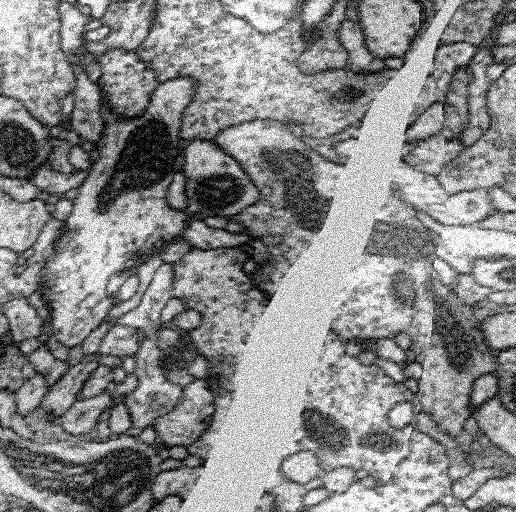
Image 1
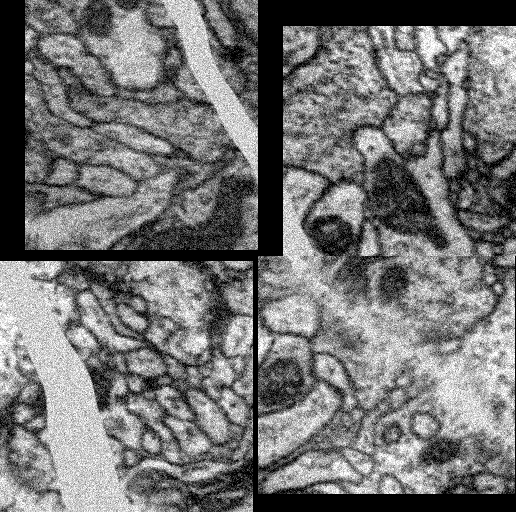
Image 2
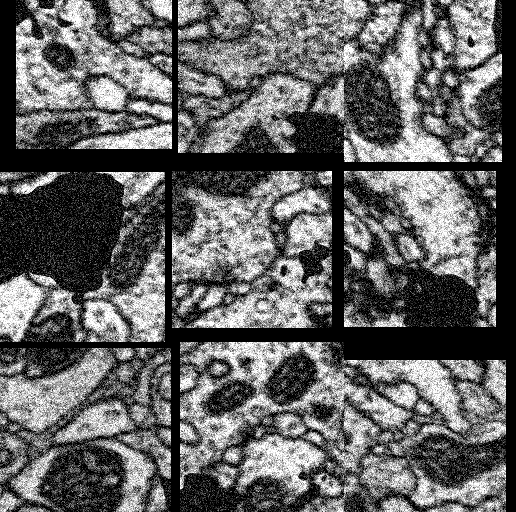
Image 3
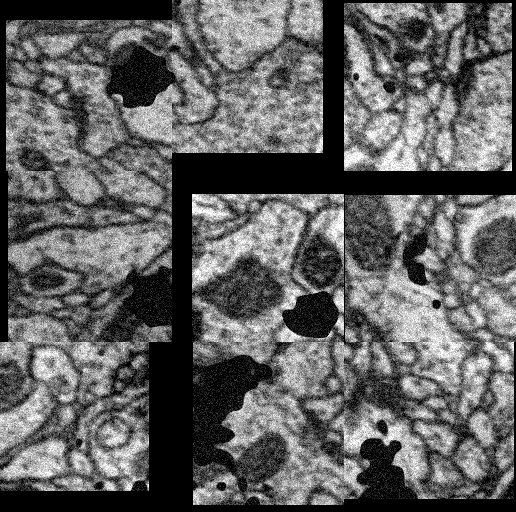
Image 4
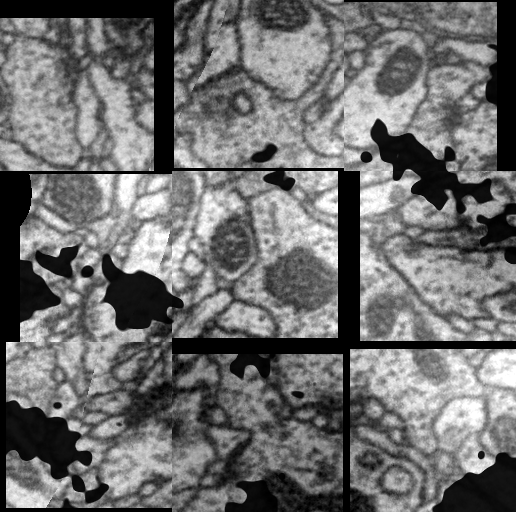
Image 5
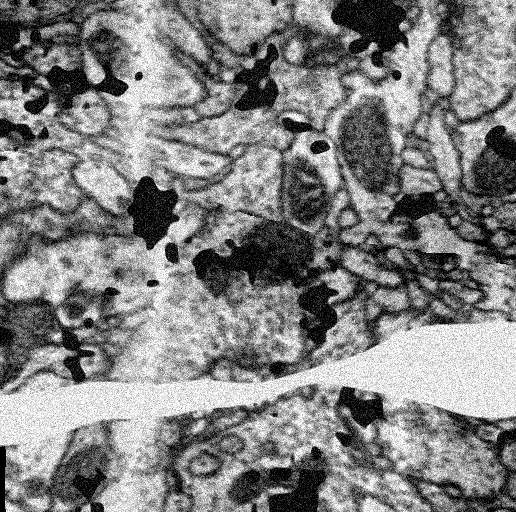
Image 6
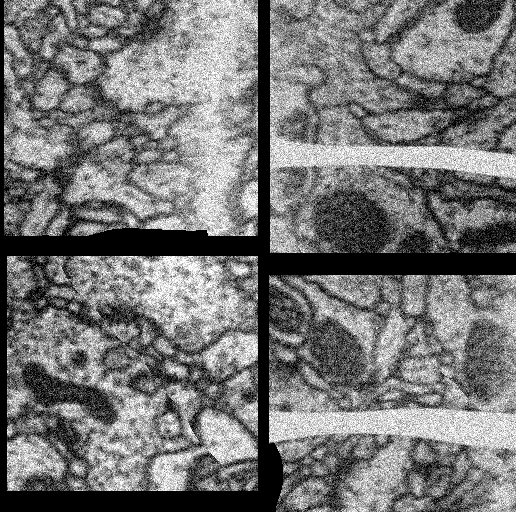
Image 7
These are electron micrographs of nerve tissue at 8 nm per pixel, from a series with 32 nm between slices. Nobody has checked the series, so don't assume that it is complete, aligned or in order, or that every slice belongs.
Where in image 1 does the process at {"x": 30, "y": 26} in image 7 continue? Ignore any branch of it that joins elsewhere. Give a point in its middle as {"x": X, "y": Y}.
{"x": 15, "y": 370}

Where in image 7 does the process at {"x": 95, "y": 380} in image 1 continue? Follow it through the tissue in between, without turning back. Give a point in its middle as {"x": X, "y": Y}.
{"x": 83, "y": 65}

